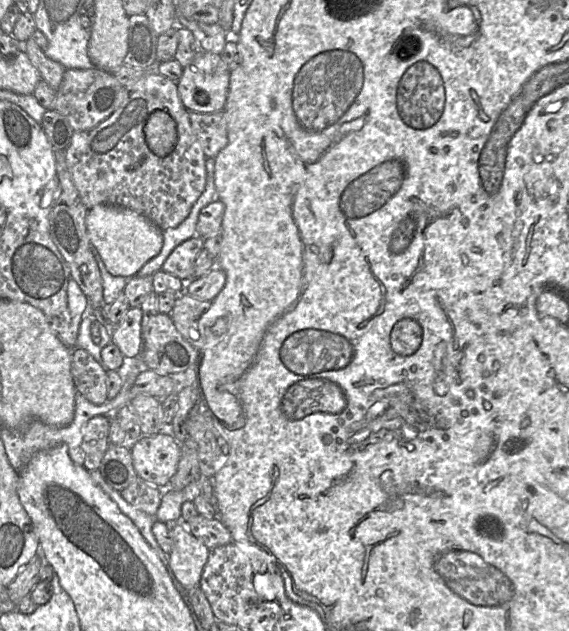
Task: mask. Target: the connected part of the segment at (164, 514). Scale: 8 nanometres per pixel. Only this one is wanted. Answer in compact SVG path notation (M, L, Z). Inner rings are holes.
M198 478L182 490L163 490L161 504L155 516L157 521L164 522L166 524L180 522L183 503L186 501L193 502L199 495L201 495L201 488Z

